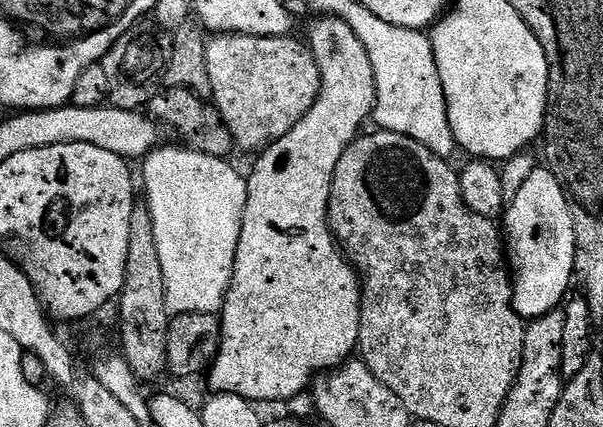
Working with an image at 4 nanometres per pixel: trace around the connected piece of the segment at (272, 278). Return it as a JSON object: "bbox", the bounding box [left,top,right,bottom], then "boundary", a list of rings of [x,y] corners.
{"bbox":[208,17,378,405],"boundary":[[[318,17],[310,27],[310,43],[308,50],[314,56],[316,65],[322,74],[322,88],[306,116],[290,130],[280,141],[276,141],[271,147],[266,148],[257,156],[258,164],[254,172],[248,175],[246,185],[246,208],[242,214],[242,228],[240,229],[240,241],[236,249],[236,261],[234,272],[230,278],[230,288],[226,290],[226,299],[222,302],[220,322],[222,324],[222,340],[218,343],[218,353],[214,356],[214,362],[208,368],[210,375],[210,391],[219,395],[239,395],[249,399],[255,405],[262,403],[282,403],[285,399],[294,399],[302,390],[311,386],[312,380],[323,374],[333,372],[342,366],[355,354],[358,346],[358,334],[360,333],[360,317],[362,316],[362,288],[358,281],[358,274],[351,267],[350,262],[342,254],[337,239],[330,231],[328,219],[328,201],[332,189],[332,177],[336,173],[336,165],[340,165],[340,157],[344,157],[344,149],[354,139],[358,138],[362,127],[373,116],[374,105],[378,102],[376,97],[376,85],[372,73],[372,61],[368,61],[368,49],[360,45],[360,39],[346,23],[333,17]]]}

